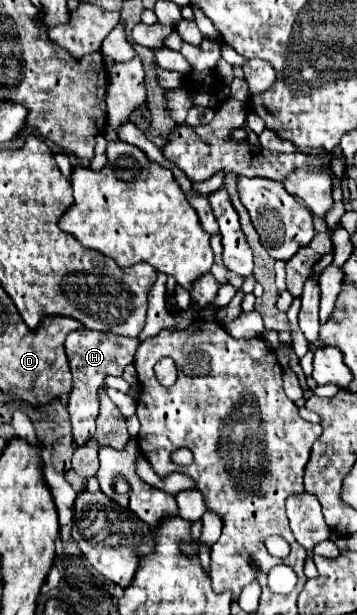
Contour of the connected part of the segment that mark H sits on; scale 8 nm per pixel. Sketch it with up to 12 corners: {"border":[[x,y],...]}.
{"border":[[75,329],[67,401],[73,443],[95,435],[99,391],[123,375],[139,339]]}

